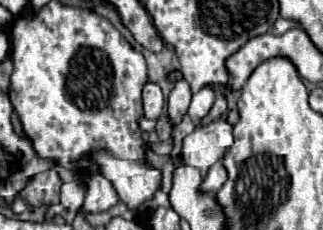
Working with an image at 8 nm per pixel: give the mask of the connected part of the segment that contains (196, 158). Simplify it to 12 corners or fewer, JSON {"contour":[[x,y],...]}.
{"contour":[[220,118],[182,140],[182,164],[200,170],[220,162],[232,126]]}

